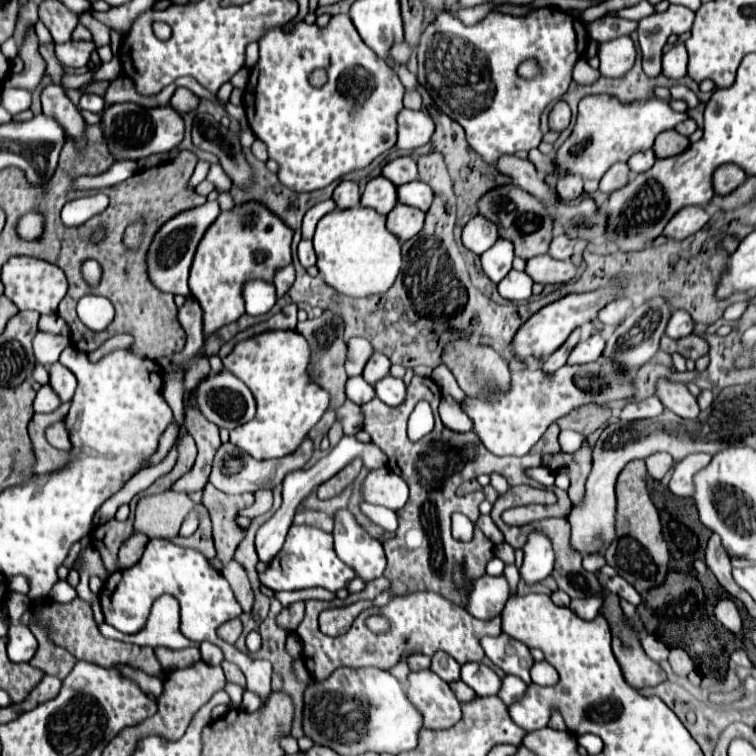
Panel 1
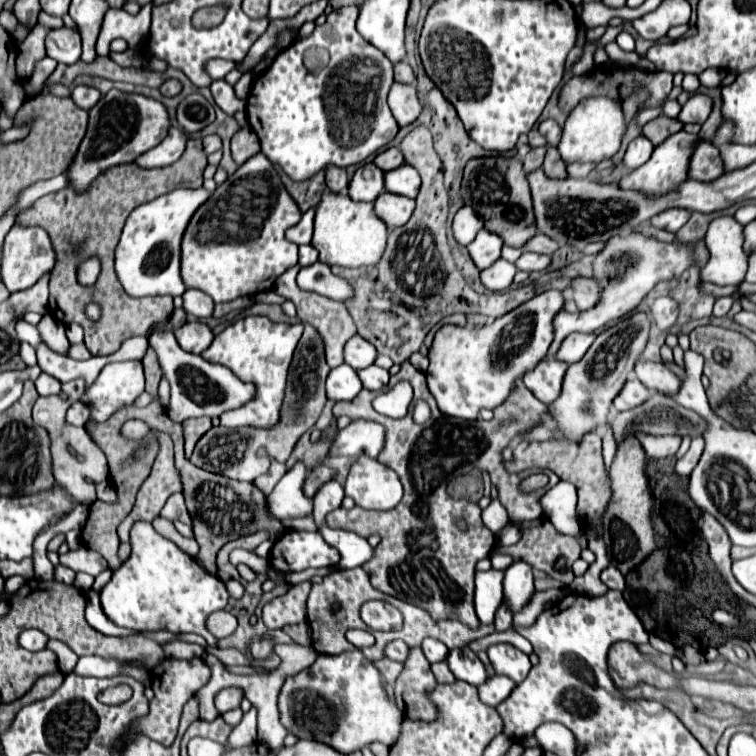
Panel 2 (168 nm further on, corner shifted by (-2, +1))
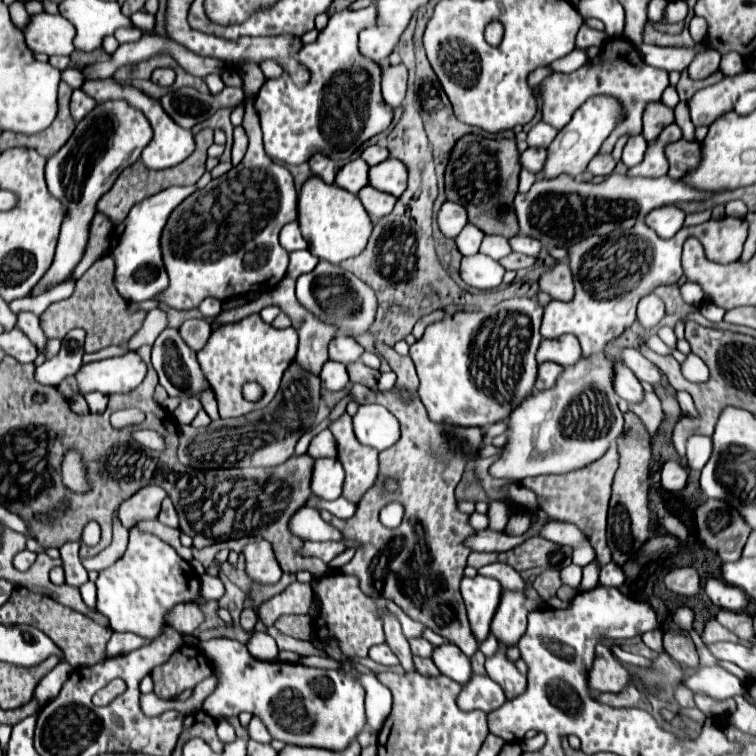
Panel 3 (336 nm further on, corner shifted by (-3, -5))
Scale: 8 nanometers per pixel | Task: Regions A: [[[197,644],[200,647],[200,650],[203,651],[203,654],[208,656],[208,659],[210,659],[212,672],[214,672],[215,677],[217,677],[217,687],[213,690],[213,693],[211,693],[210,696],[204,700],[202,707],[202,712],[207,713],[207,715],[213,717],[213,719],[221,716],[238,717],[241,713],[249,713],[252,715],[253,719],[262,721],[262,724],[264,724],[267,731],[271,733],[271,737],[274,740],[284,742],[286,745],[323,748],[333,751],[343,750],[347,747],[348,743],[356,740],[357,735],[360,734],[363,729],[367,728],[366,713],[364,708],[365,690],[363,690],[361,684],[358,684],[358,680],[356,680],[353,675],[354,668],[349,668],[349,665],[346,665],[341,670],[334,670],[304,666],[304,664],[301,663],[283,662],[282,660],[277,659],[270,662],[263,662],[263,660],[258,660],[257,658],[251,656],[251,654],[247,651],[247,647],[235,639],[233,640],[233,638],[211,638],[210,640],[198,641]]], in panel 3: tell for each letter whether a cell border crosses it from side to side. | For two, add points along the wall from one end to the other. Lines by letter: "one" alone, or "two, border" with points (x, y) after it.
A: one

